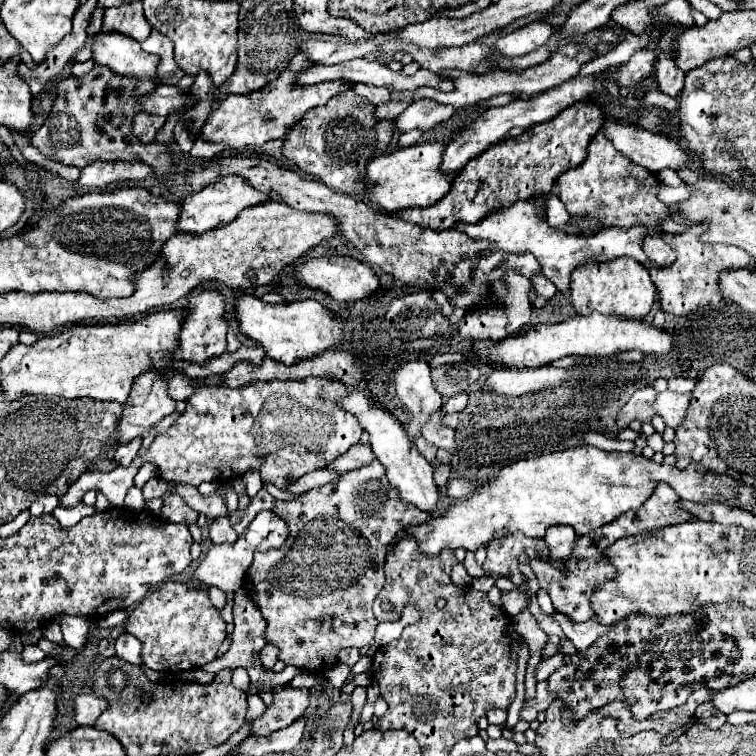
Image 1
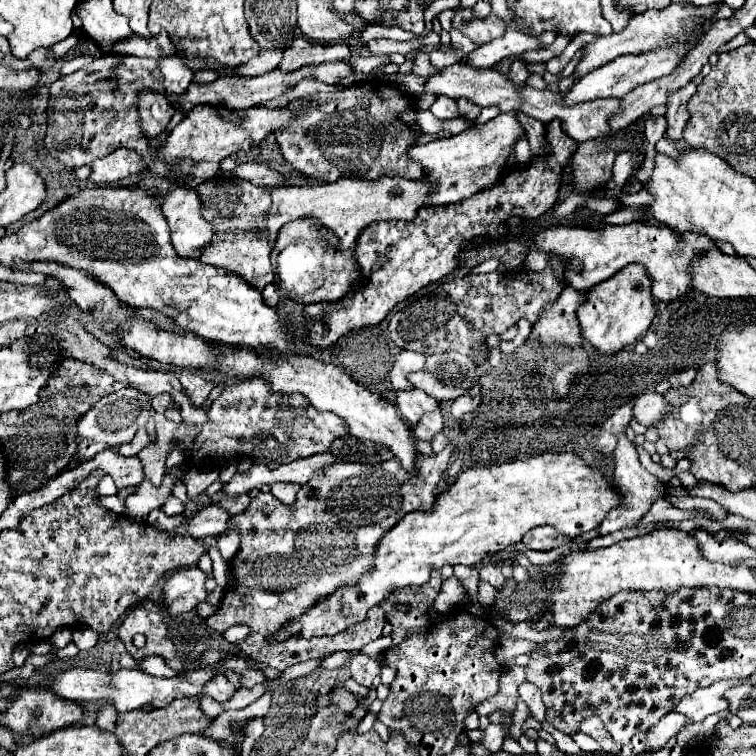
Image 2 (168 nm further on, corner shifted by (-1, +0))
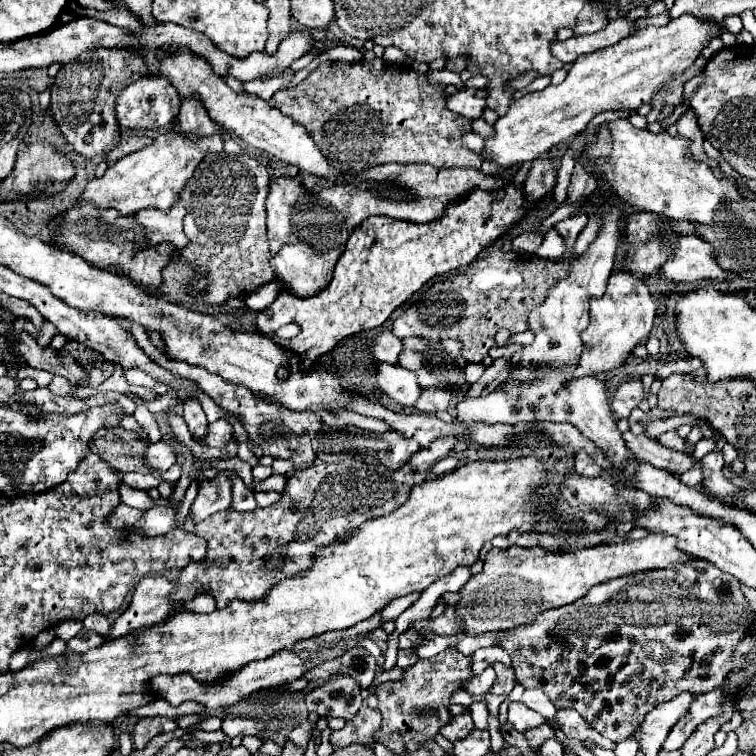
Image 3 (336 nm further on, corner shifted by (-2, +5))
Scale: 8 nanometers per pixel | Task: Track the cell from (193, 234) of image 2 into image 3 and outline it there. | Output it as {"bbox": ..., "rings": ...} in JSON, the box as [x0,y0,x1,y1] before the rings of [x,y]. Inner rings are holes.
{"bbox":[136,201,190,249],"rings":[[[180,201],[168,211],[142,209],[136,213],[138,223],[142,223],[142,227],[146,231],[148,245],[158,245],[162,241],[170,241],[178,249],[186,247],[186,241],[190,243],[190,239],[186,239],[186,235],[182,231],[184,215],[186,215],[186,209],[182,207]]]}

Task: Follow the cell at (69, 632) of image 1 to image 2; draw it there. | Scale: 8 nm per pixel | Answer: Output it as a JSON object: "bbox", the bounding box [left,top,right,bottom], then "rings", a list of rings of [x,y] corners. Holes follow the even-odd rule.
{"bbox":[51,628,71,650],"rings":[[[59,628],[53,636],[51,636],[51,644],[59,650],[59,648],[65,648],[67,644],[71,642],[71,630],[69,628]]]}

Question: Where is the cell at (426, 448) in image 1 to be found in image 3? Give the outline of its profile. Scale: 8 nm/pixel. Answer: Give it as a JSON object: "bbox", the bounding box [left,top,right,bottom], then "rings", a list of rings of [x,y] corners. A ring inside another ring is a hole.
{"bbox":[414,387,450,413],"rings":[[[434,387],[434,389],[424,389],[420,399],[418,399],[418,405],[414,405],[418,411],[422,413],[438,413],[438,411],[446,411],[448,409],[448,403],[450,403],[450,391],[448,389],[440,389],[440,387]]]}

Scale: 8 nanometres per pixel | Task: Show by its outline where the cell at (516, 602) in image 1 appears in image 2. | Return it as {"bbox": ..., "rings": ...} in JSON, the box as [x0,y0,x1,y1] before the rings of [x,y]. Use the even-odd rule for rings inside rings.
{"bbox":[478,579,497,606],"rings":[[[479,579],[478,588],[479,602],[481,602],[483,606],[491,606],[491,604],[493,604],[493,598],[495,598],[495,592],[497,592],[497,590],[495,590],[491,584],[483,582],[482,579]]]}

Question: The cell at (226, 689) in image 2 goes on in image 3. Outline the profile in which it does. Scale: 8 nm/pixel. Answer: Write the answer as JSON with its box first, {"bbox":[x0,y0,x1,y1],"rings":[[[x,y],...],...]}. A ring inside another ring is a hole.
{"bbox":[132,717,178,751],"rings":[[[152,717],[152,719],[140,719],[136,725],[134,725],[134,731],[132,731],[132,741],[134,741],[134,747],[140,751],[144,749],[152,737],[160,735],[160,733],[166,733],[166,731],[174,731],[178,729],[178,721],[176,719],[168,719],[168,717]]]}

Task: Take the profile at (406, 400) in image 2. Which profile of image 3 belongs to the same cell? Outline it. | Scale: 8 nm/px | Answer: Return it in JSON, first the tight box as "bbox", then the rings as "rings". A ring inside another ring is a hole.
{"bbox":[378,363,422,407],"rings":[[[378,363],[378,387],[404,407],[414,407],[422,391],[412,371],[390,363]]]}

